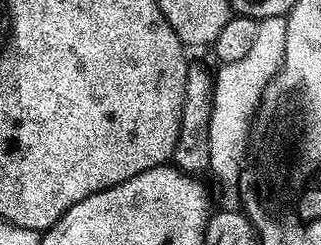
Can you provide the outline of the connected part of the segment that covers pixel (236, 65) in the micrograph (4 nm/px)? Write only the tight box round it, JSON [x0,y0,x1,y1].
[210,16,287,211]

